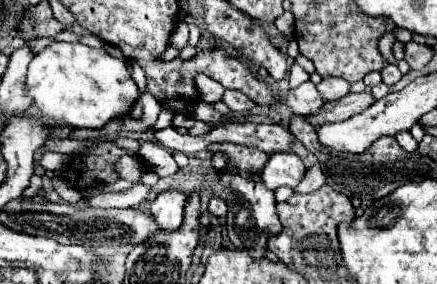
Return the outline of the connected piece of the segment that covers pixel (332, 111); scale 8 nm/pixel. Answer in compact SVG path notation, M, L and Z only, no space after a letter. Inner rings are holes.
M349 93L343 99L337 101L327 101L327 105L317 113L307 117L315 127L323 125L323 123L331 123L331 121L345 121L349 117L353 117L355 113L365 111L369 105L373 103L373 95L371 93Z

